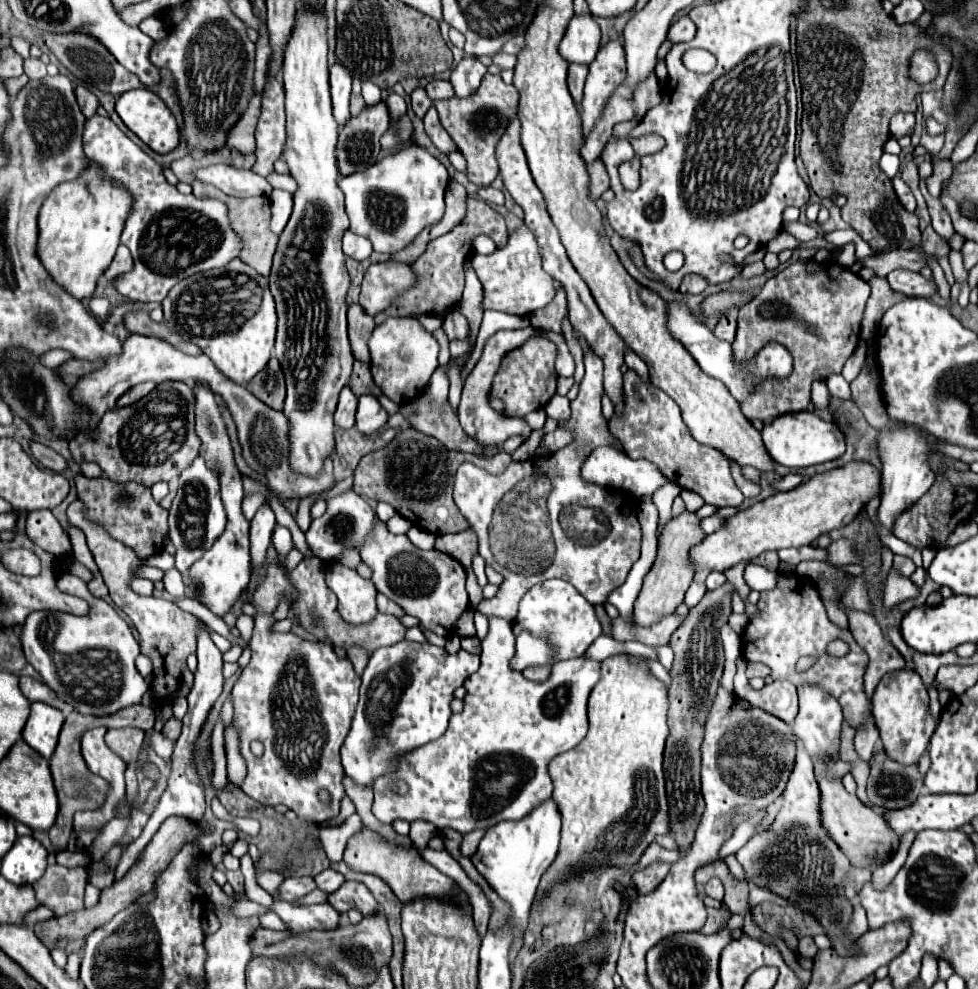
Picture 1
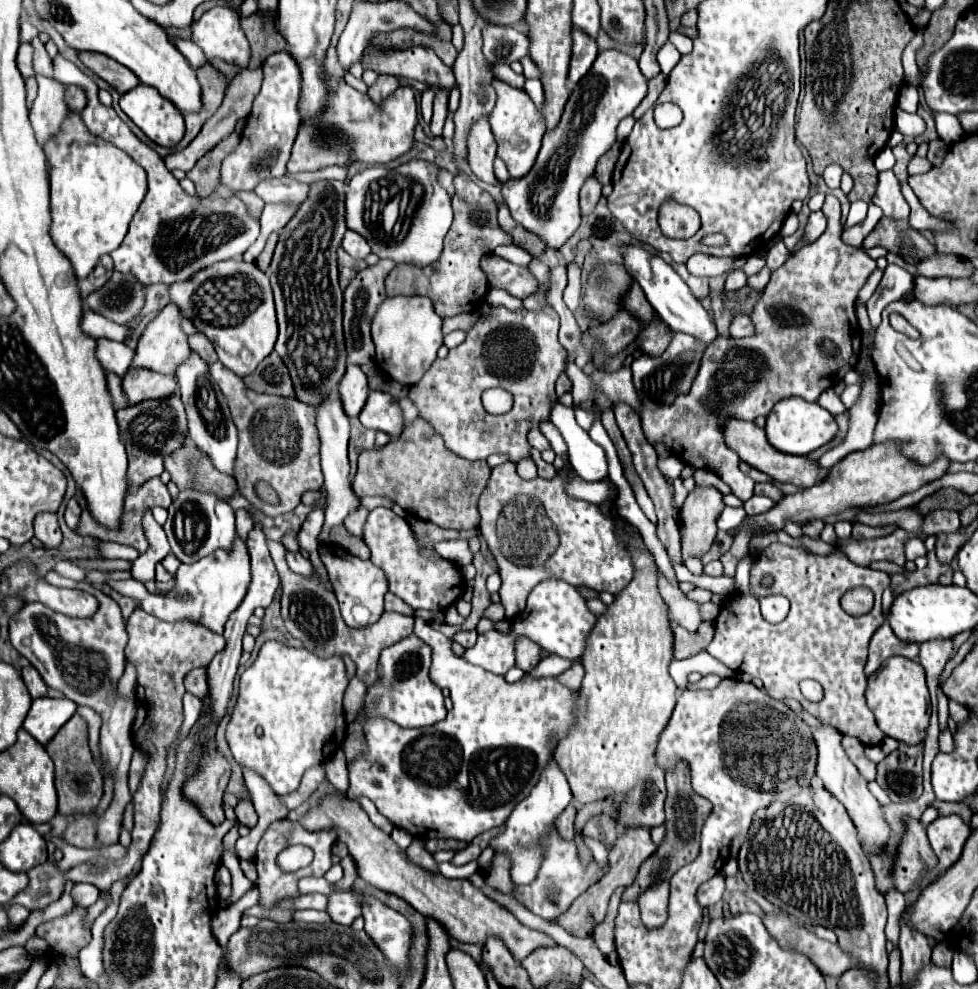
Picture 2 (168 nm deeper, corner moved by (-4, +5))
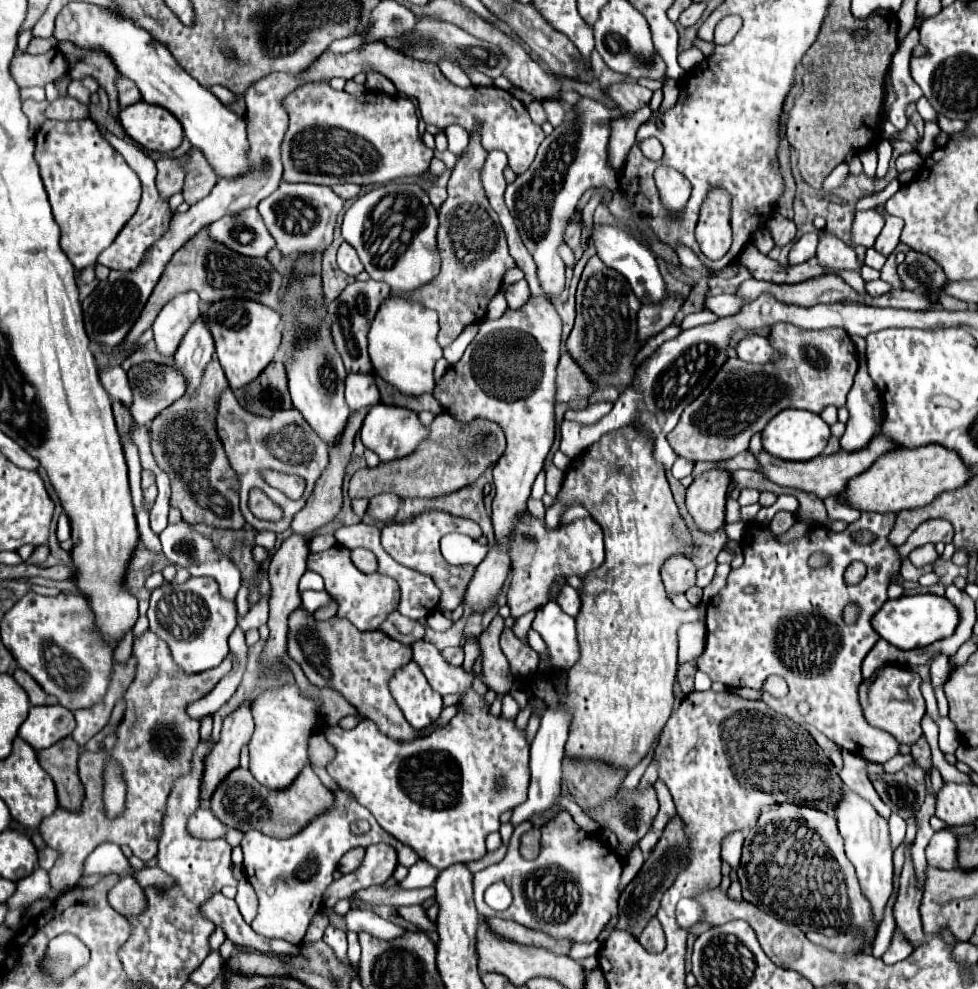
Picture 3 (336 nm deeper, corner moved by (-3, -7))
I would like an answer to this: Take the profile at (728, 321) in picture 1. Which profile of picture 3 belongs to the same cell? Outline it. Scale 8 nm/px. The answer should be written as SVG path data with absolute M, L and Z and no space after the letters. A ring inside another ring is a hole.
M748 334L736 348L740 360L752 362L752 364L766 364L766 362L776 362L778 352L770 346L768 338L758 336L758 334Z

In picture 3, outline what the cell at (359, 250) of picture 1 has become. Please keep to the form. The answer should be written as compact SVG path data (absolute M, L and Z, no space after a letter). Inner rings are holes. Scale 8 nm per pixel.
M342 242L340 248L338 248L338 266L348 276L358 276L364 270L364 266L362 266L356 250L348 242Z

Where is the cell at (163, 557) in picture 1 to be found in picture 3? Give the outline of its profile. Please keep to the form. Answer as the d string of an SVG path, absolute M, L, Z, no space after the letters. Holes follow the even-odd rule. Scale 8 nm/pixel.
M65 513L60 514L60 518L58 518L56 536L60 542L64 542L68 540L68 538L71 538L71 528Z

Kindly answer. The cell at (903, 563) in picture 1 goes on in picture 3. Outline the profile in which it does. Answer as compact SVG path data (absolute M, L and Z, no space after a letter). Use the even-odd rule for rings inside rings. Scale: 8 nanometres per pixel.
M926 544L926 546L916 548L908 558L912 560L914 566L924 566L924 564L936 562L938 560L938 552L936 552L936 548L932 544Z

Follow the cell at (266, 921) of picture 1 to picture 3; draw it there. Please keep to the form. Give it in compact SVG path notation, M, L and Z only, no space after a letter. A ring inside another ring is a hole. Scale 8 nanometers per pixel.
M328 926L326 932L324 932L324 942L330 944L330 948L334 950L336 958L340 958L342 962L346 960L346 932Z

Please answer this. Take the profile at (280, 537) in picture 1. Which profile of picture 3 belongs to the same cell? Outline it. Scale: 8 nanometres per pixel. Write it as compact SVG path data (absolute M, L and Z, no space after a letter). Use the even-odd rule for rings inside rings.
M308 590L308 592L302 592L302 604L304 604L304 608L312 614L312 612L316 612L318 608L328 606L328 604L330 604L330 596L328 596L326 590L324 590L324 592Z

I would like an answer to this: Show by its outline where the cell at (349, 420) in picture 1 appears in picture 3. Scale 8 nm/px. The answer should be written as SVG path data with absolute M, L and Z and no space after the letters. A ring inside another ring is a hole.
M348 374L346 378L346 402L350 410L360 410L360 408L372 408L380 402L380 394L374 382L372 374Z

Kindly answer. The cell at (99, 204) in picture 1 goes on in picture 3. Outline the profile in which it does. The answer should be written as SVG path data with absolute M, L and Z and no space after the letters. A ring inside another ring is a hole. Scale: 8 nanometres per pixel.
M90 118L72 120L72 122L46 120L40 126L40 130L36 132L34 160L40 168L40 176L42 176L46 192L48 192L54 220L62 230L62 238L60 238L62 250L66 252L68 260L74 264L76 270L94 266L98 254L104 248L108 248L108 244L112 244L112 240L118 236L118 232L124 228L124 224L130 220L130 216L136 212L136 208L140 204L142 186L140 186L136 172L108 144L108 140L104 140L98 126Z

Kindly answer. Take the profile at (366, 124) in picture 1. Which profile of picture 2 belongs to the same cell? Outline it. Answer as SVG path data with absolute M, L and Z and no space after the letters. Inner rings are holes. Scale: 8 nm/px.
M381 74L379 80L369 88L369 98L371 98L377 106L381 106L381 104L397 90L397 86L399 86L399 82L397 82L395 76Z

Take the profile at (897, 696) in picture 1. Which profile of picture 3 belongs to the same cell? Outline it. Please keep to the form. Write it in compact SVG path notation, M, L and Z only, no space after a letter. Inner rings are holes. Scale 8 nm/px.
M884 666L872 678L862 680L860 684L860 704L864 710L864 718L870 726L890 732L900 744L914 744L922 736L920 720L926 713L926 704L920 692L920 676L918 672L902 666Z

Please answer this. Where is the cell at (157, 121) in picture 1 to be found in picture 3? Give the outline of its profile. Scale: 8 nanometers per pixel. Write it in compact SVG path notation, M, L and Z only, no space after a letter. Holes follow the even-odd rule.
M140 100L126 106L118 118L126 134L148 150L162 154L174 152L184 140L182 124L176 120L176 116L156 104Z

